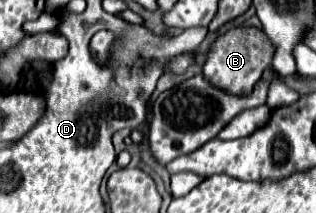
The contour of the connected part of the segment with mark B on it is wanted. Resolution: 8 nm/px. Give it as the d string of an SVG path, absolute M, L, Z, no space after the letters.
M233 28L211 44L203 74L207 80L211 80L211 84L223 90L231 90L233 94L251 94L255 82L261 78L263 70L271 64L273 54L275 48L263 30Z

